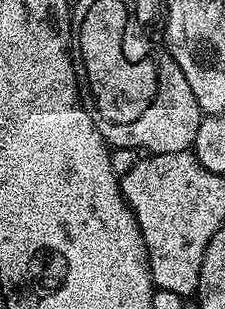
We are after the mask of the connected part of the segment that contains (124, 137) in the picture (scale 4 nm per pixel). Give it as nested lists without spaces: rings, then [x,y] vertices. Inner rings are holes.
[[[152,43],[152,59],[162,69],[162,81],[156,85],[156,89],[152,89],[152,95],[146,101],[144,117],[128,129],[106,129],[102,131],[102,135],[109,146],[116,148],[117,145],[120,149],[144,149],[140,151],[148,155],[191,150],[202,120],[198,99],[194,99],[194,94],[186,84],[186,75],[182,75],[178,63],[174,63],[172,56],[159,44]]]

